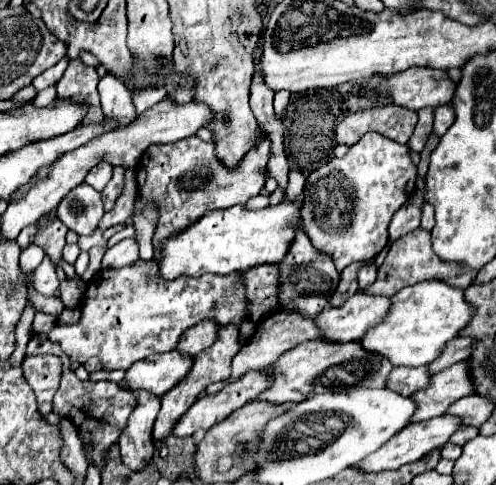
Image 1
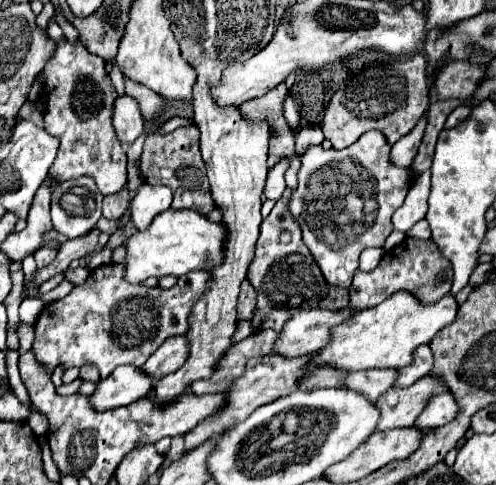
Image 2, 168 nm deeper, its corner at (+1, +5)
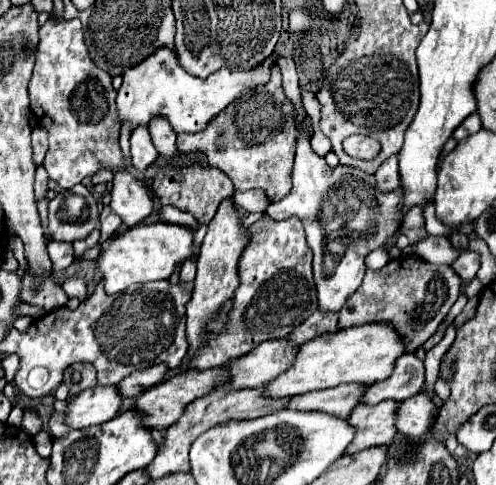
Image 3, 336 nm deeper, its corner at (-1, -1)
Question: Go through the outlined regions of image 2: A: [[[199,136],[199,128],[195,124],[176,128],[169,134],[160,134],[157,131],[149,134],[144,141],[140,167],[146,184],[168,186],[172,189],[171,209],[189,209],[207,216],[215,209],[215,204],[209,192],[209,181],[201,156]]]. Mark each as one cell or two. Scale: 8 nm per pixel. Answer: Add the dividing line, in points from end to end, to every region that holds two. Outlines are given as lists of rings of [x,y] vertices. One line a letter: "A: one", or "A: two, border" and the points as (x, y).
A: one

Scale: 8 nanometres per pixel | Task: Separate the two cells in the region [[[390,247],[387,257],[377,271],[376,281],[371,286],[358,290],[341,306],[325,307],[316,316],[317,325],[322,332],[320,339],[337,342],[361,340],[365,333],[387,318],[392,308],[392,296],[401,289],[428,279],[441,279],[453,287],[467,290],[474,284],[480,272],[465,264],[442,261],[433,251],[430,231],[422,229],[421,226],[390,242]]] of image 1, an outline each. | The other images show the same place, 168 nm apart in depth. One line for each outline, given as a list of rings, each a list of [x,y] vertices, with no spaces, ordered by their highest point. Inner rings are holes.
[[[421,226],[390,242],[390,247],[387,257],[377,271],[376,281],[365,288],[364,292],[395,296],[395,293],[401,289],[428,279],[441,279],[453,287],[467,290],[471,284],[474,284],[480,272],[480,270],[470,268],[465,264],[442,261],[433,251],[430,231],[422,229]]]
[[[358,290],[355,295],[349,297],[341,306],[327,306],[316,316],[316,322],[321,329],[320,339],[348,342],[361,340],[361,337],[369,330],[381,324],[390,313],[392,308],[392,296],[385,294],[372,294]]]

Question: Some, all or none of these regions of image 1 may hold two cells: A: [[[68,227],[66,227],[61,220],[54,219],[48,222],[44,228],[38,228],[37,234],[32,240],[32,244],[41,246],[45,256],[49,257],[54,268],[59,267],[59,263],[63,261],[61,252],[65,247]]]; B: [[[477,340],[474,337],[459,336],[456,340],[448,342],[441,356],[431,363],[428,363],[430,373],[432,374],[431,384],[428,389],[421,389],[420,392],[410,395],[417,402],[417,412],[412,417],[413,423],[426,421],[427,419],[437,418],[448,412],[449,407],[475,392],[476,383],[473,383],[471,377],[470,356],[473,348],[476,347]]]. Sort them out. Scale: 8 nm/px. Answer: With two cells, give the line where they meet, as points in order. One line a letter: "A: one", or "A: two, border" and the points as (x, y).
A: one
B: two, border (468, 359), (460, 360), (432, 374)

